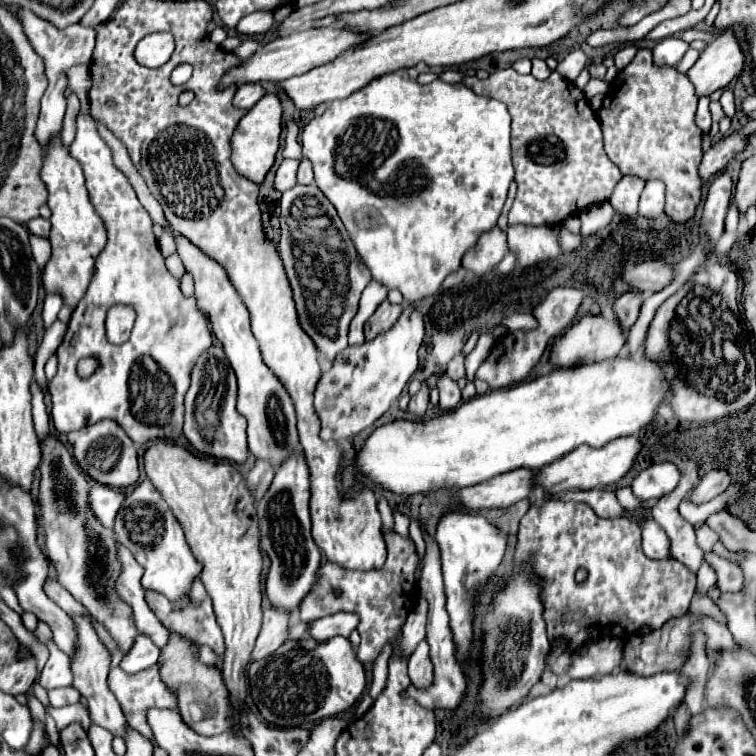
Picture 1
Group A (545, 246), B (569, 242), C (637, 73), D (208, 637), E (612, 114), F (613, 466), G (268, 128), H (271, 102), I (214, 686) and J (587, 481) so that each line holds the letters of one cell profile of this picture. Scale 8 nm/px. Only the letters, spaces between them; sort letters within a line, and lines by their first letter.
A
B
C E
D
F J
G H
I

